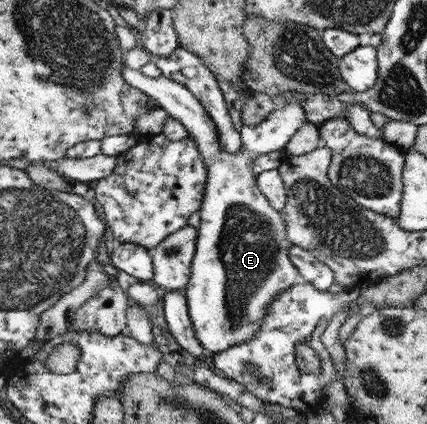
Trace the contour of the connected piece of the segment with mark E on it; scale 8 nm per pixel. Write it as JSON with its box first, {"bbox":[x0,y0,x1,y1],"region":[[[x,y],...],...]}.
{"bbox":[123,64,306,355],"region":[[[128,64],[123,74],[126,74],[132,86],[152,96],[159,108],[164,109],[172,118],[186,127],[190,137],[198,143],[198,149],[206,161],[209,174],[203,208],[199,210],[201,223],[198,228],[198,248],[191,265],[191,282],[184,289],[184,295],[187,296],[187,306],[190,308],[191,321],[195,325],[195,333],[199,341],[212,355],[222,353],[253,338],[261,330],[261,325],[267,317],[268,306],[276,302],[276,295],[280,295],[301,280],[302,276],[298,268],[291,262],[292,245],[287,238],[285,222],[281,214],[271,207],[263,191],[259,189],[253,162],[261,154],[284,150],[288,141],[306,122],[306,110],[303,110],[303,102],[293,98],[291,102],[277,106],[264,122],[256,126],[244,125],[241,129],[243,149],[239,150],[239,153],[230,154],[223,149],[219,138],[216,138],[214,119],[186,87],[164,75],[151,78],[142,70],[136,70]]]}

